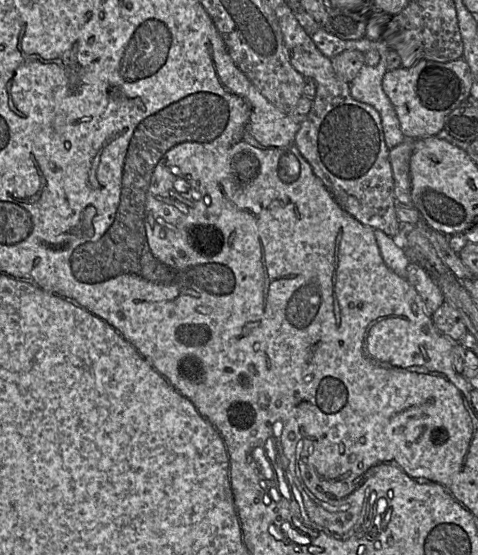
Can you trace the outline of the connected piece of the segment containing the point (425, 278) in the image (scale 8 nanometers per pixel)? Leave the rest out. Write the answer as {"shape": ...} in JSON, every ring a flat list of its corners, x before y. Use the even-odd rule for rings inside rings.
{"shape":[[412,261,407,267,406,279,422,298,425,311,431,317,444,303,444,296,440,288,419,264]]}

